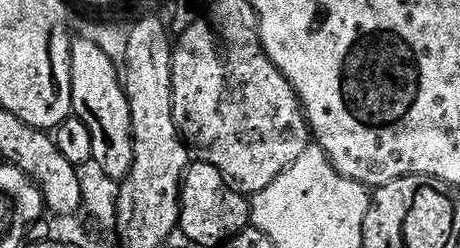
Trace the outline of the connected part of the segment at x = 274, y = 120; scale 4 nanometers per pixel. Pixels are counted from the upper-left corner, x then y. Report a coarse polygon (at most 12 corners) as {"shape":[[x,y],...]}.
{"shape":[[211,33],[173,51],[173,117],[200,160],[263,191],[311,141],[292,83],[225,81]]}

